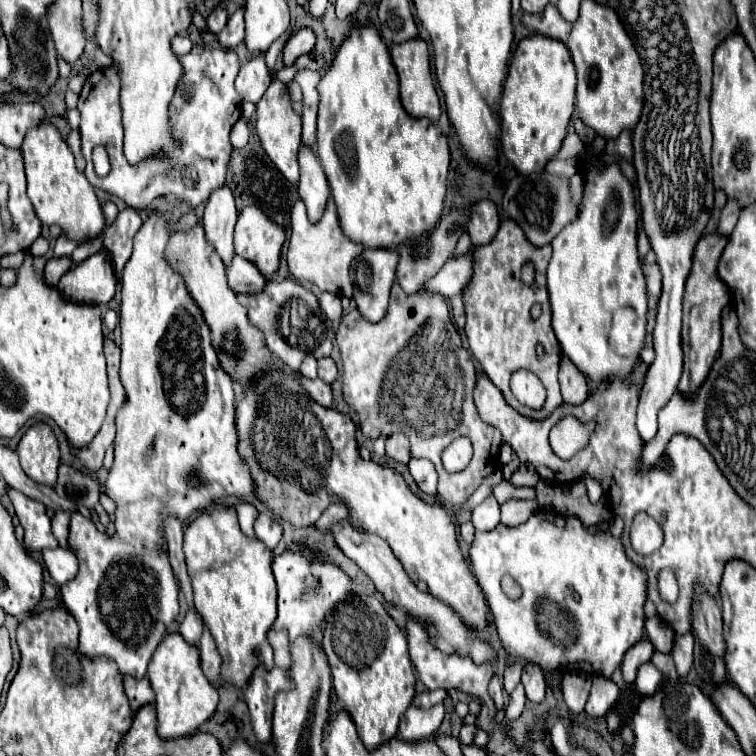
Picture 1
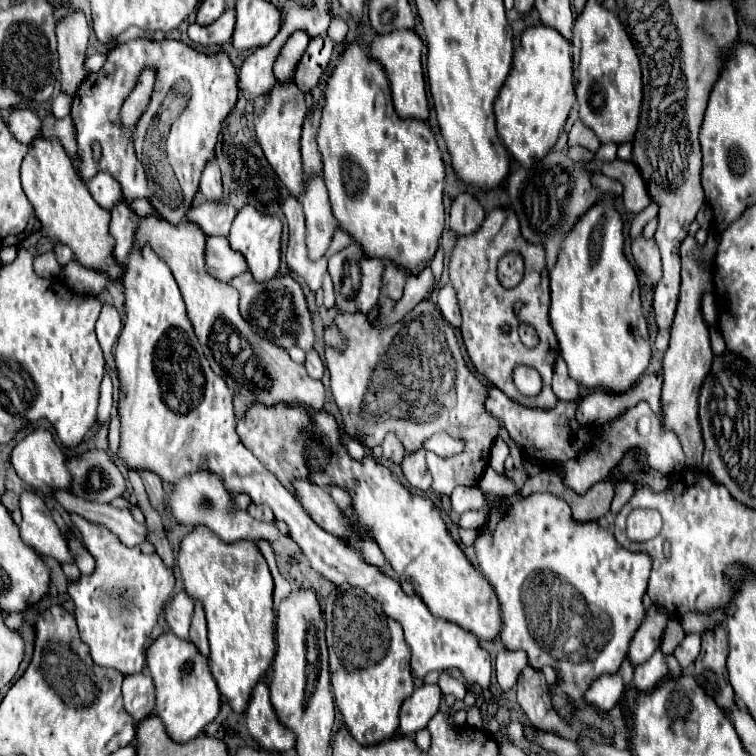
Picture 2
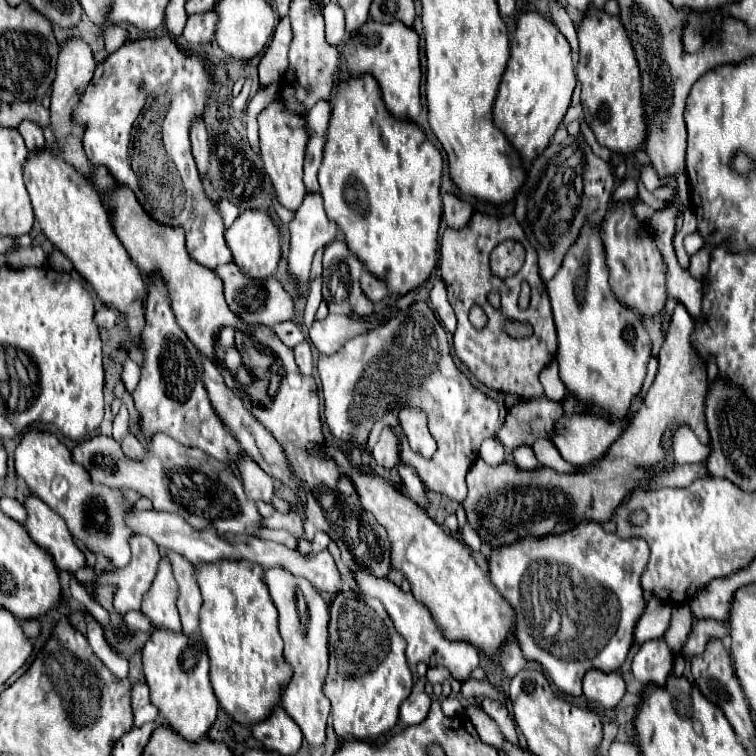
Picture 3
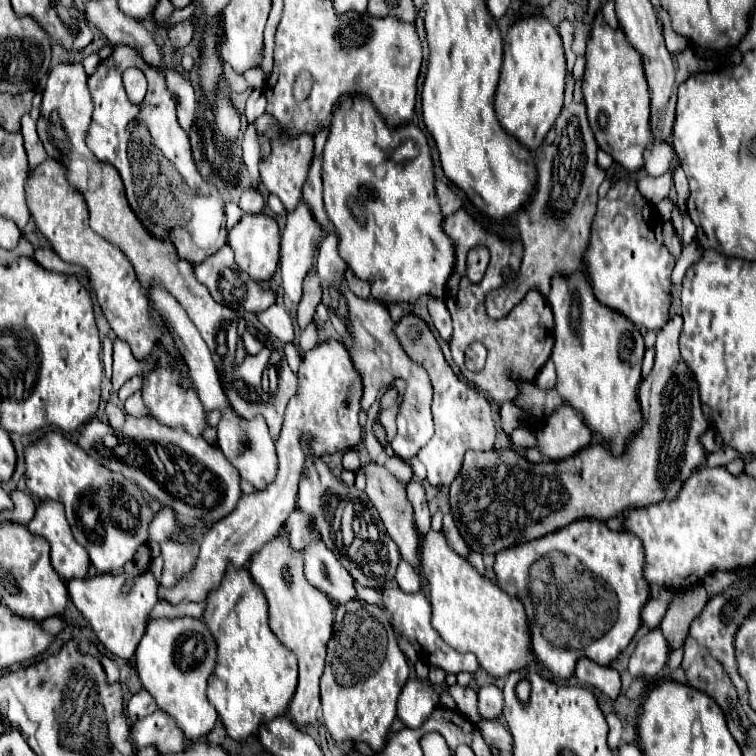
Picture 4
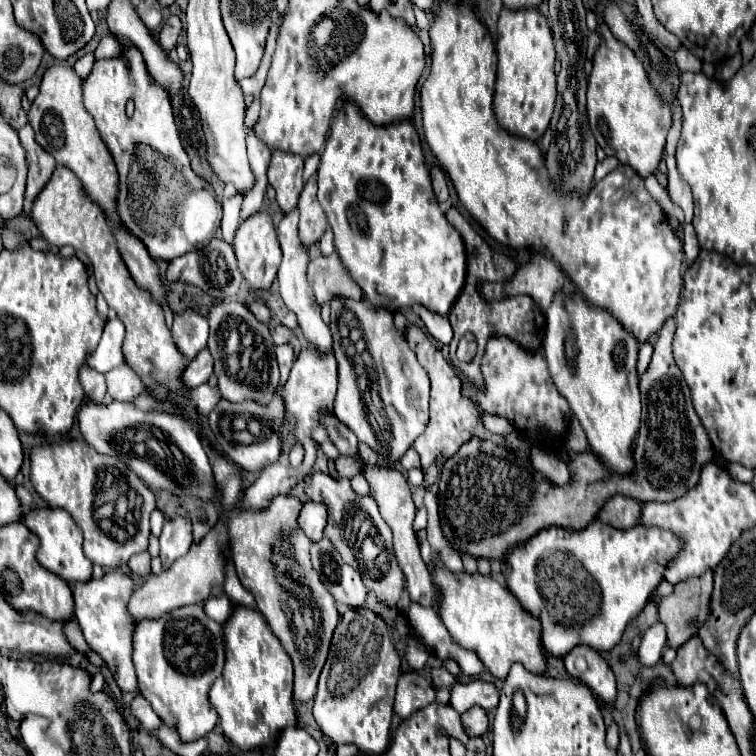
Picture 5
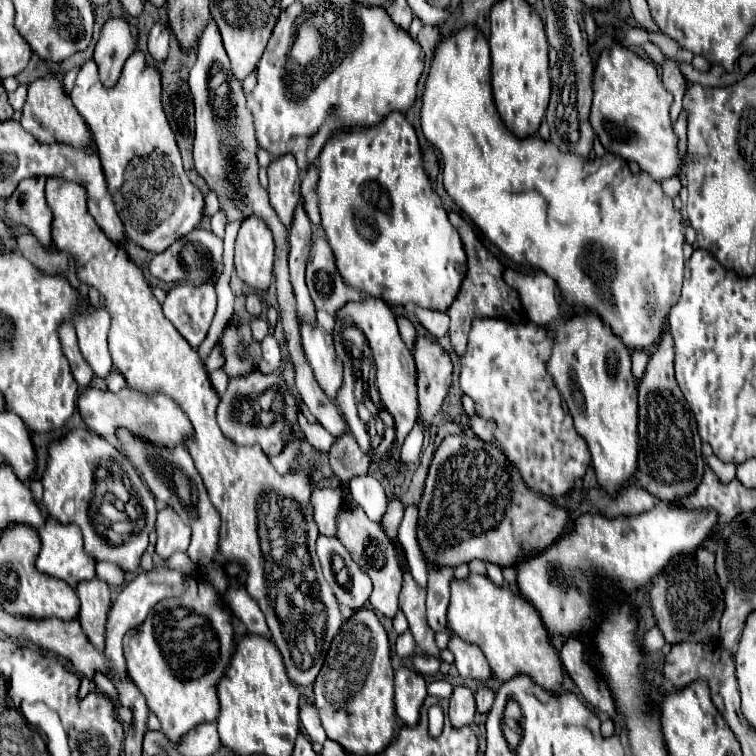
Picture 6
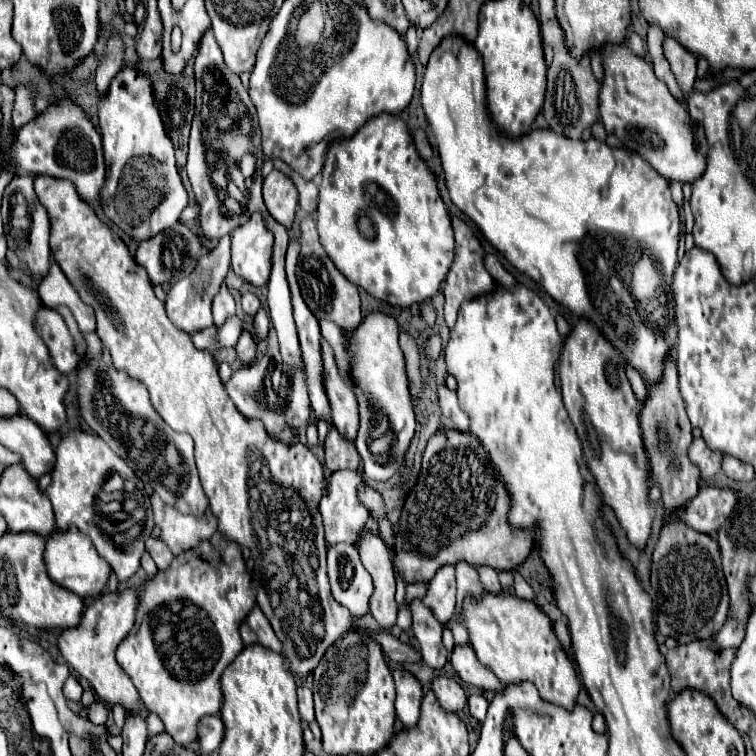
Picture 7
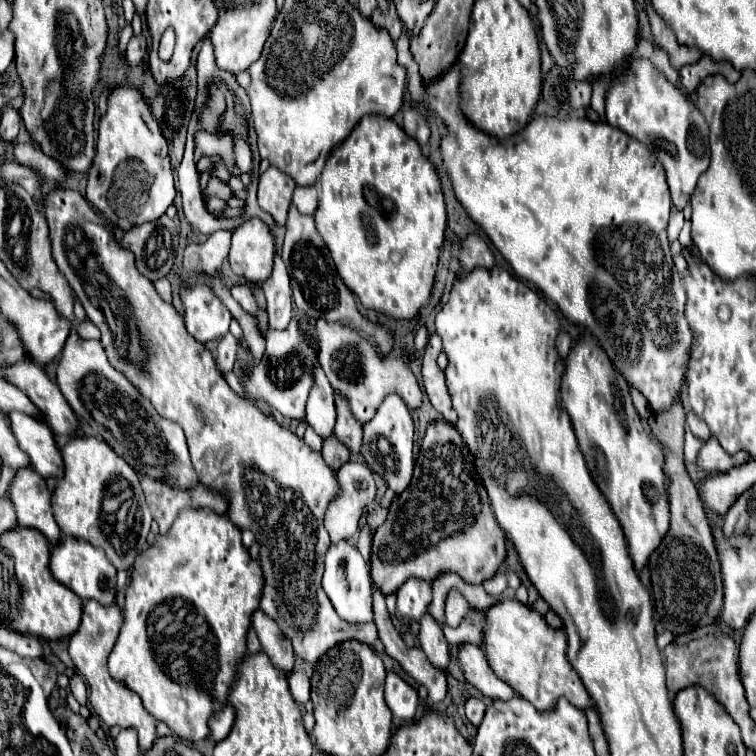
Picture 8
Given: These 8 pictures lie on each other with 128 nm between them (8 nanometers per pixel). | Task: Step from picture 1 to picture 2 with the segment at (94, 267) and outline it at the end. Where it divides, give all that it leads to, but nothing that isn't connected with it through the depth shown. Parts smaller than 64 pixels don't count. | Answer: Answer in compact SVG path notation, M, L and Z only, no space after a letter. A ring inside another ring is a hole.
M76 260L68 262L64 268L62 268L62 278L68 282L68 286L74 290L74 292L80 292L80 294L100 294L106 284L110 282L108 276L104 276L102 272L94 272L90 268L82 268Z

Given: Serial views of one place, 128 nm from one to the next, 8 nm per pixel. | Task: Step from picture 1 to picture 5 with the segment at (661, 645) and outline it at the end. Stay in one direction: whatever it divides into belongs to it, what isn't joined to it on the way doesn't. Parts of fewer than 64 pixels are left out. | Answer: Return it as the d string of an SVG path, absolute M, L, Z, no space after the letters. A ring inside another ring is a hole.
M704 572L702 576L690 576L682 582L678 582L672 590L672 596L664 596L658 602L658 614L660 622L666 624L668 630L668 644L672 648L680 648L688 638L698 634L698 630L706 624L710 616L710 600L712 600L712 572Z

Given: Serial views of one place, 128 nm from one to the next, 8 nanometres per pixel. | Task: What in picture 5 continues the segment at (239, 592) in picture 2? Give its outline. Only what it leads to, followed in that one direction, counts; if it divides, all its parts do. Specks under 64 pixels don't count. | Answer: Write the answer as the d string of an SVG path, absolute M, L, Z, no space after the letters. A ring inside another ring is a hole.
M234 608L224 624L226 666L220 682L210 688L210 702L220 716L224 736L240 750L254 750L276 742L284 728L298 724L292 700L292 660L258 612Z

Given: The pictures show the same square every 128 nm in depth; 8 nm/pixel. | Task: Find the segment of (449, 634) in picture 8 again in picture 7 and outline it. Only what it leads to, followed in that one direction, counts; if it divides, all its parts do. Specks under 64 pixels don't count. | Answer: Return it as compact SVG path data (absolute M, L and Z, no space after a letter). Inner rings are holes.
M452 620L448 626L450 626L450 630L452 630L454 644L466 644L466 642L468 642L468 632L466 632L466 628L464 628L458 620Z

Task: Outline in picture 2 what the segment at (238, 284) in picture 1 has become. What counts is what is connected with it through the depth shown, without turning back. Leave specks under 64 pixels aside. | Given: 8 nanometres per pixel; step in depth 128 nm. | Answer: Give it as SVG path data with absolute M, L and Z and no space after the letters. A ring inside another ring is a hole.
M206 235L206 268L208 272L224 282L248 270L244 256L230 248L227 237Z

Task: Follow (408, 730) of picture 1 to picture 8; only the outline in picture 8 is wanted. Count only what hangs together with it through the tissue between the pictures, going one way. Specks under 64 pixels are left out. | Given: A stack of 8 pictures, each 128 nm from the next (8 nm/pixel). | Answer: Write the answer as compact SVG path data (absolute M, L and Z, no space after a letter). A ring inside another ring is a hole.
M388 672L384 686L384 700L394 716L400 720L412 720L418 706L418 694L398 674Z

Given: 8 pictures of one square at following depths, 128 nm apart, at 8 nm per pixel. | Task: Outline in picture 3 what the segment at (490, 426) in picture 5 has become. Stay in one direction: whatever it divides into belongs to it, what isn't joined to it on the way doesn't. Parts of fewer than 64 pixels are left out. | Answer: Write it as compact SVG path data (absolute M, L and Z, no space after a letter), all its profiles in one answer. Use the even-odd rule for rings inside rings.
M538 438L532 442L532 450L536 454L536 458L540 460L540 464L548 466L548 468L556 468L558 472L570 472L574 470L562 456L558 456L550 444L548 438Z

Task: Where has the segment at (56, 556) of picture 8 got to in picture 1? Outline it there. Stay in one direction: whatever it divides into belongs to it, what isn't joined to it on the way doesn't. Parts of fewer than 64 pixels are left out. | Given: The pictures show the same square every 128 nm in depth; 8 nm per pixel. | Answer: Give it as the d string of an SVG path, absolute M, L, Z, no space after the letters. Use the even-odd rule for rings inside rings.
M10 490L8 494L16 508L16 516L18 516L20 524L24 526L24 546L28 550L56 548L58 540L52 534L50 518L46 516L44 504L40 504L38 500L32 500L16 490Z

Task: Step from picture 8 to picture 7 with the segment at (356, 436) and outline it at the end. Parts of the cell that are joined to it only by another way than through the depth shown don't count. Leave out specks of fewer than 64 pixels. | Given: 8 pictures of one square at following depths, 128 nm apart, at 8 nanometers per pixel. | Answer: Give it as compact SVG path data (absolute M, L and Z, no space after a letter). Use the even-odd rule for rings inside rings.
M322 342L322 356L324 356L324 386L332 408L332 424L342 438L354 442L360 426L358 402L354 390L338 374L332 350L324 342Z

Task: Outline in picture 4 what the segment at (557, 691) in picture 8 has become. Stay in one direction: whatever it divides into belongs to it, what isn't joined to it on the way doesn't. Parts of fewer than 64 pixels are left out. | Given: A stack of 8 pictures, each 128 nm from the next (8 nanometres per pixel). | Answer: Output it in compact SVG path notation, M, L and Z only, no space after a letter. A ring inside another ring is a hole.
M428 532L422 542L422 560L424 572L428 572L428 592L432 604L432 626L444 638L446 644L456 648L458 652L476 654L480 666L492 674L494 678L504 678L514 670L528 668L532 662L530 656L530 626L524 612L524 606L518 598L508 596L496 582L480 576L476 568L472 568L462 556L458 556L446 542L446 538L438 532Z

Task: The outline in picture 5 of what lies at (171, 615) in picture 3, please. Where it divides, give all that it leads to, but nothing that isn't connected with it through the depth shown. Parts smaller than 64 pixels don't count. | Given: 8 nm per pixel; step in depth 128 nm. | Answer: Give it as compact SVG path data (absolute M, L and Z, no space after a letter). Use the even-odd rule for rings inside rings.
M106 572L100 580L88 580L88 582L76 582L72 584L72 594L76 602L76 620L80 624L80 630L84 634L84 640L88 646L102 656L106 666L116 678L116 684L122 692L136 692L136 676L134 676L134 664L132 664L132 628L136 622L128 616L126 604L130 592L134 592L134 582L130 576L122 572Z

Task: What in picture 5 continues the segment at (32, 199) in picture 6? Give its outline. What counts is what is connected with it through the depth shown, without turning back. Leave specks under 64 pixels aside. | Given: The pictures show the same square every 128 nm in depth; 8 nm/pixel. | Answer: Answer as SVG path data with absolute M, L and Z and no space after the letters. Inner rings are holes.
M26 122L20 130L20 142L24 144L26 152L28 152L28 184L26 184L26 192L24 192L24 216L32 218L32 204L36 200L36 196L42 192L44 184L50 180L54 168L56 168L56 160L52 156L48 156L48 152L44 152L36 140L34 140L34 132L30 122Z

